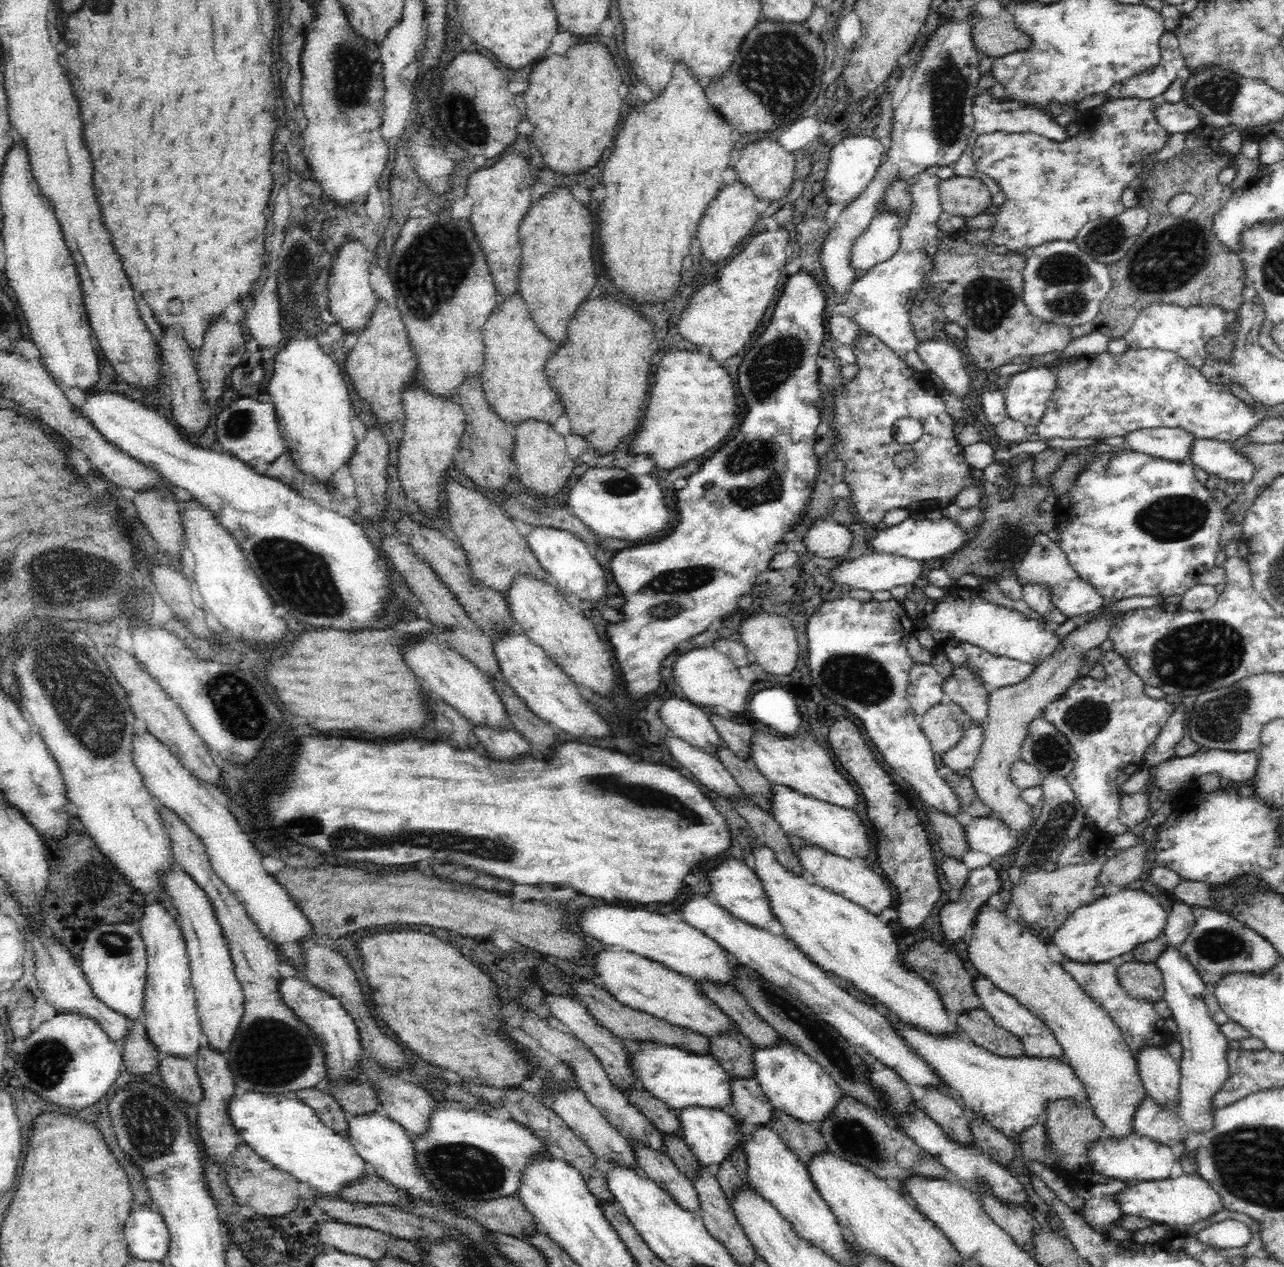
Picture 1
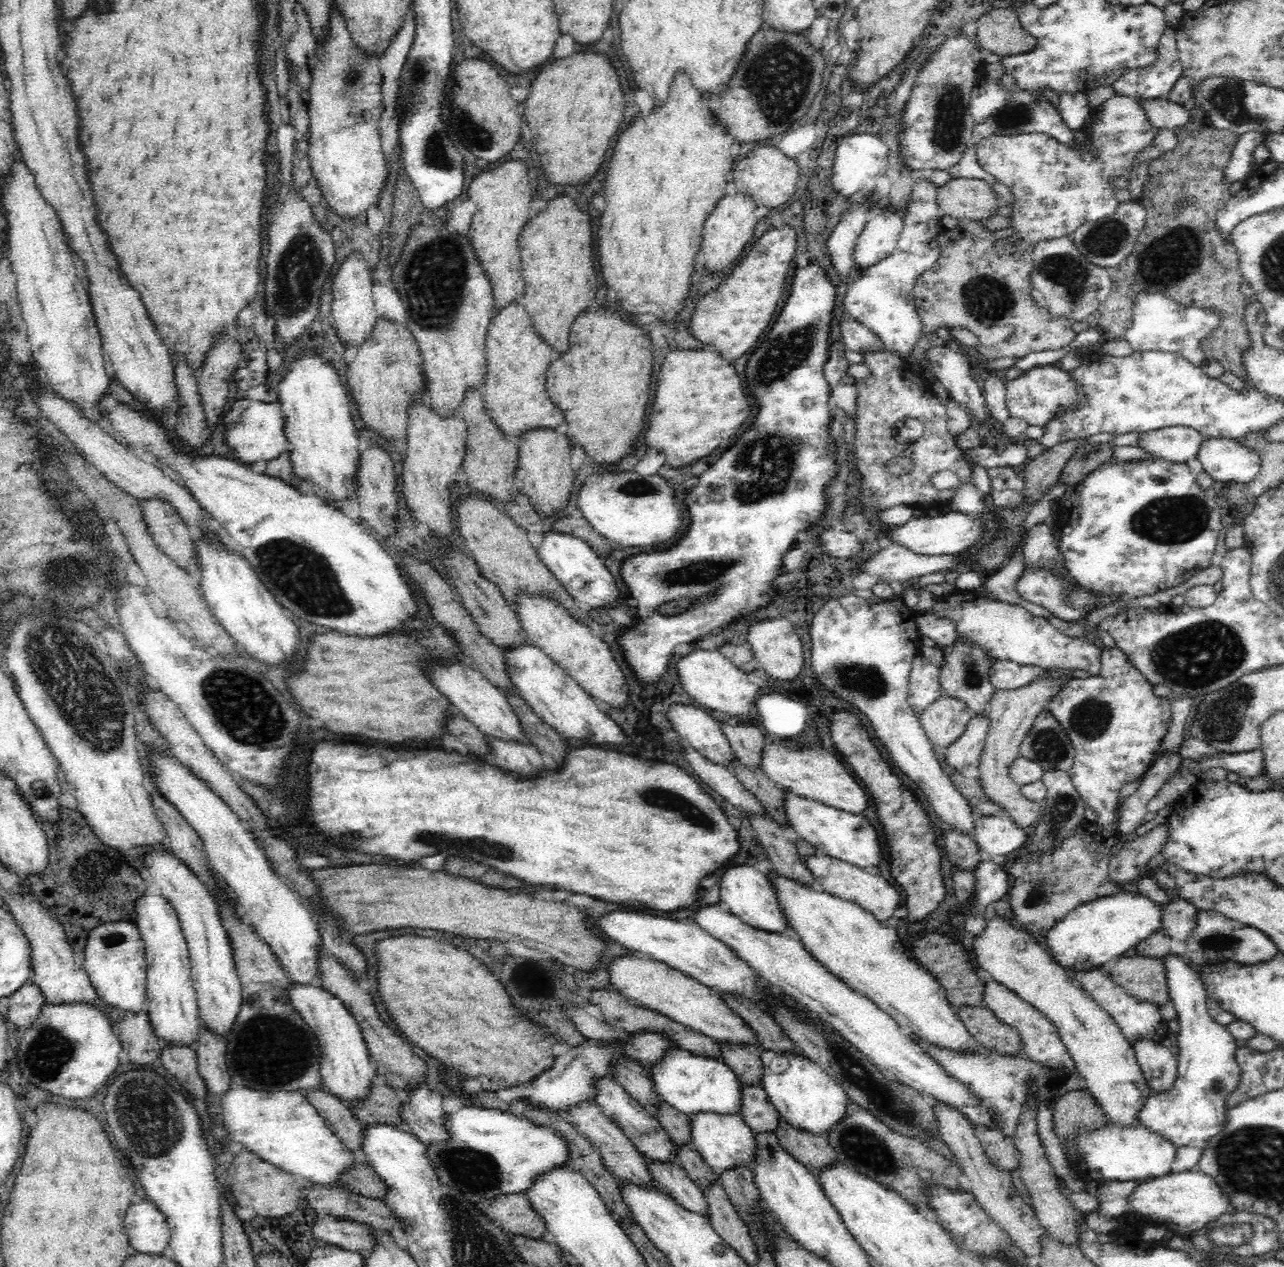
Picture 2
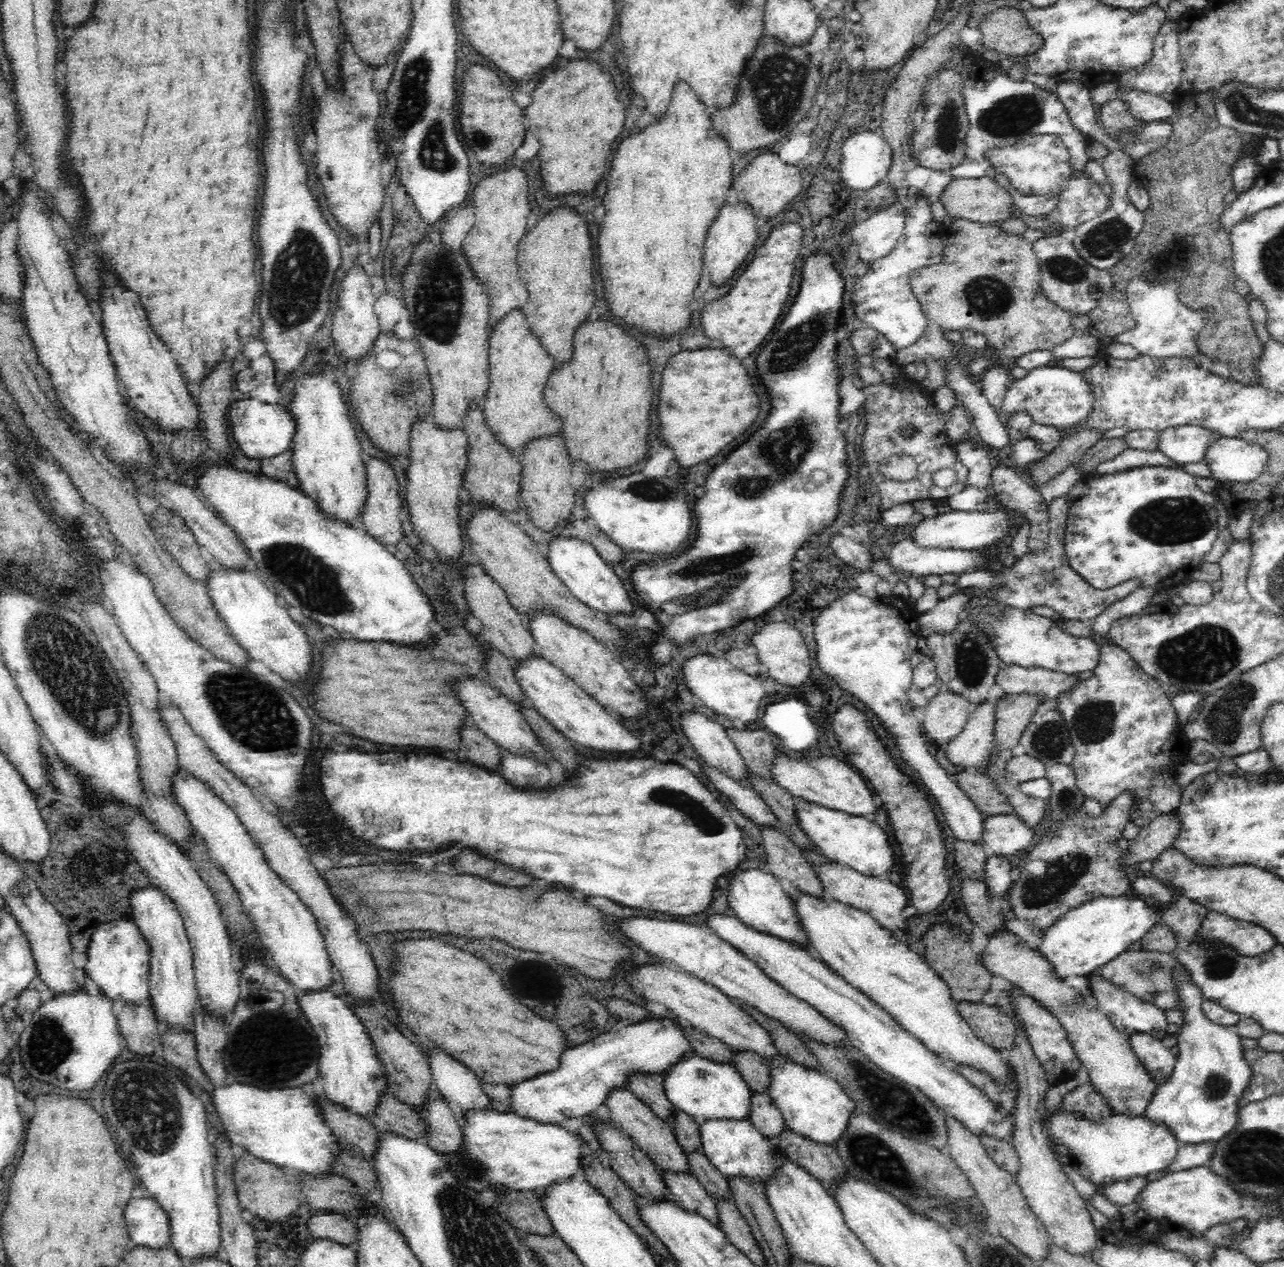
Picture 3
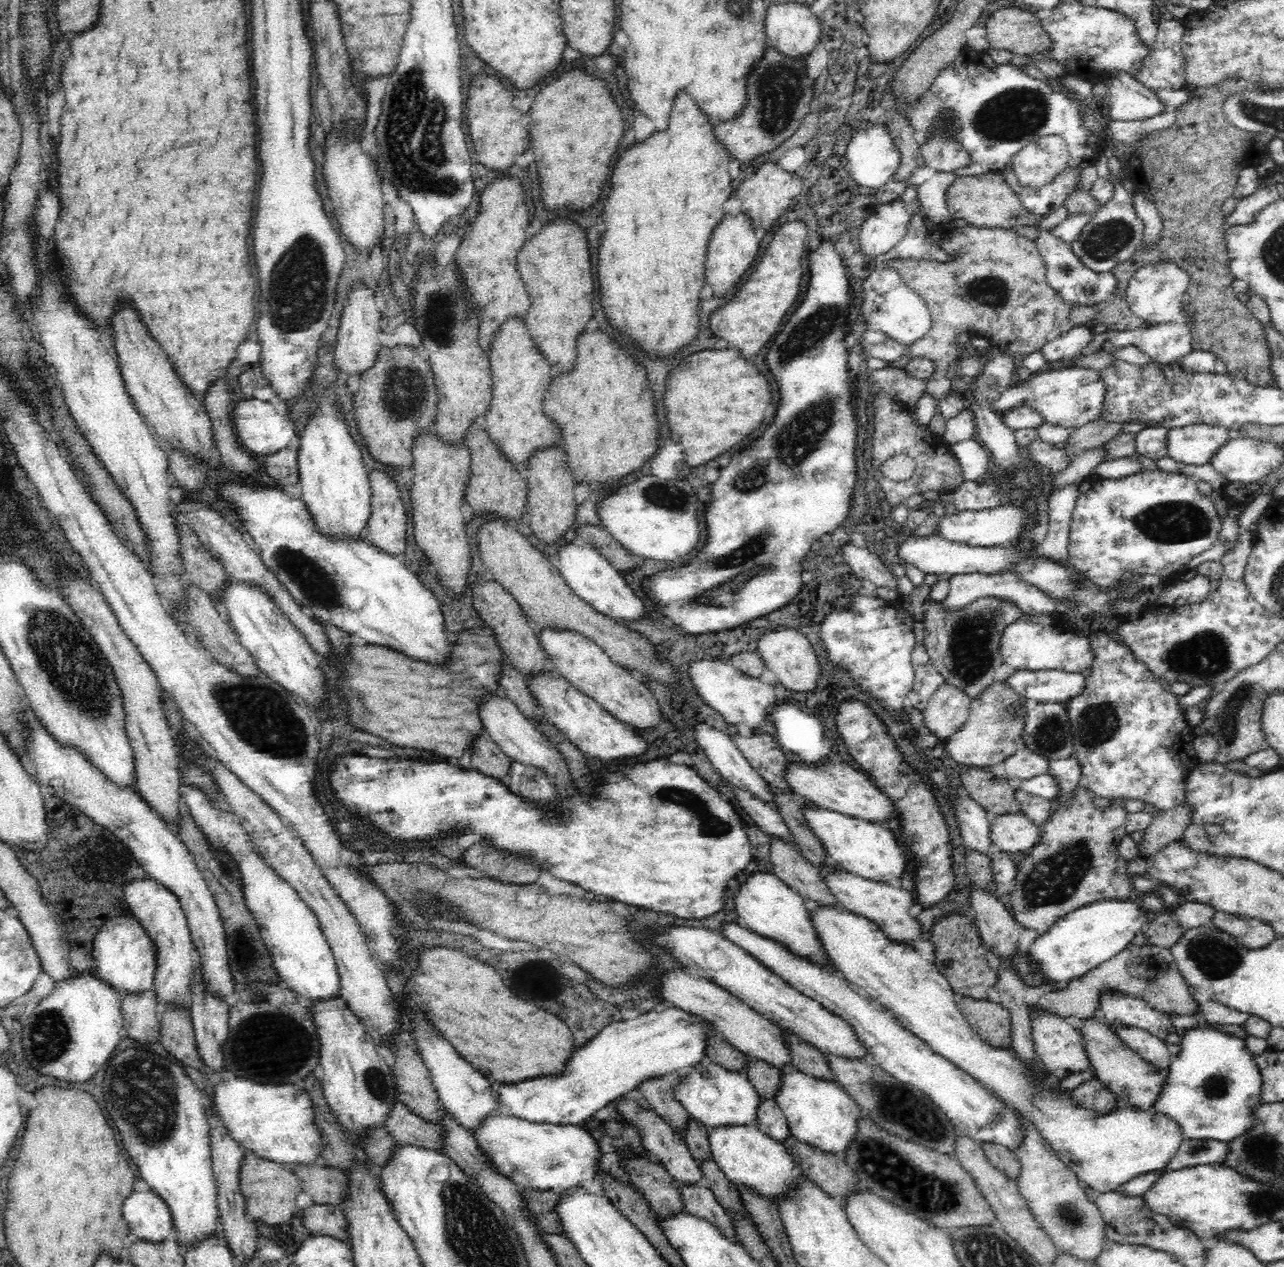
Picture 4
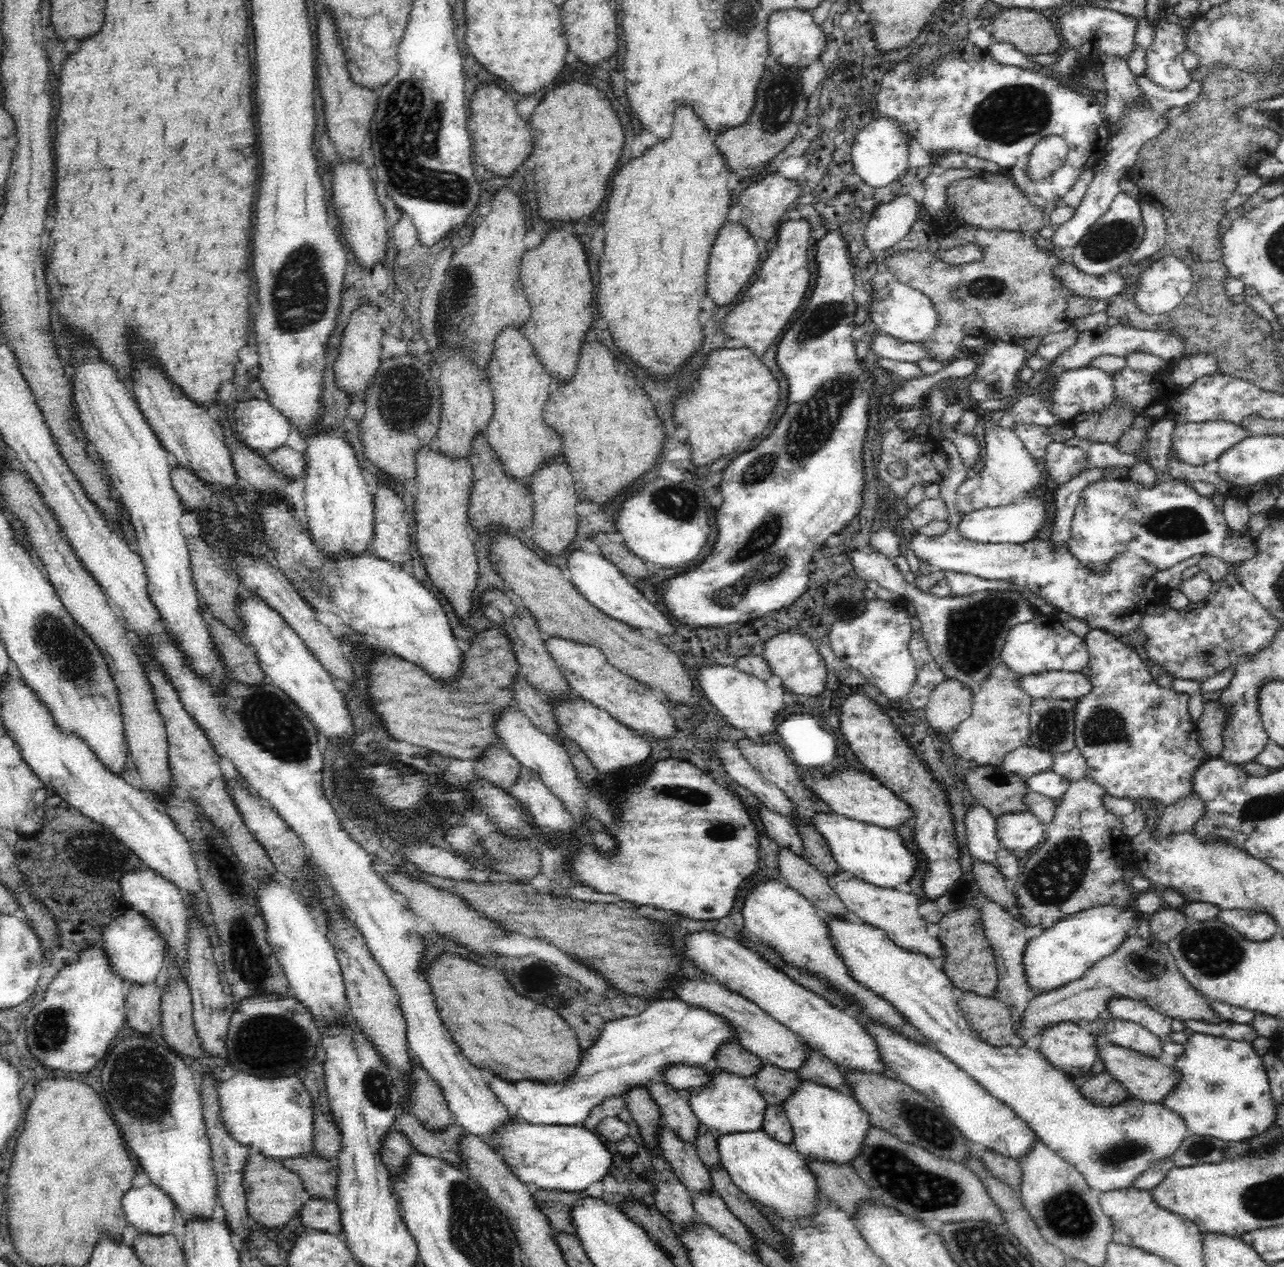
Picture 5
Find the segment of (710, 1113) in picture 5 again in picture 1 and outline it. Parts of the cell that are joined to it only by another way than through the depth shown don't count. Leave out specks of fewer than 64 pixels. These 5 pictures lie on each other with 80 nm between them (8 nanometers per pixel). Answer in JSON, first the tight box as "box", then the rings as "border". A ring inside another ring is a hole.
{"box":[632,1040,734,1110],"border":[[[647,1040],[641,1041],[640,1047],[633,1050],[632,1056],[639,1082],[644,1083],[644,1088],[650,1095],[663,1100],[673,1109],[731,1110],[734,1078],[714,1056],[700,1056],[680,1048],[657,1045]]]}

